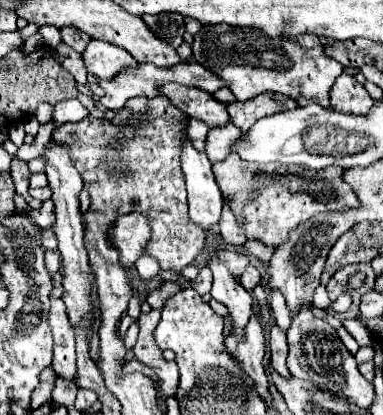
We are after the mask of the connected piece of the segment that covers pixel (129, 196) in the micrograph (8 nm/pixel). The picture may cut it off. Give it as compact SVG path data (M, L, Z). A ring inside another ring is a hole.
M164 95L156 99L134 97L114 119L86 117L78 123L64 123L54 129L56 141L66 141L74 153L74 165L82 175L84 189L90 193L90 209L84 219L84 247L90 257L90 267L96 277L102 309L100 349L120 349L120 355L102 355L102 365L116 365L126 347L118 339L116 329L126 305L132 297L132 289L126 283L126 271L118 263L118 251L106 241L106 229L120 213L140 211L150 213L152 239L148 255L160 261L162 269L182 271L188 267L204 247L206 233L194 225L188 217L186 183L180 169L180 143L182 143L182 111L178 111Z

